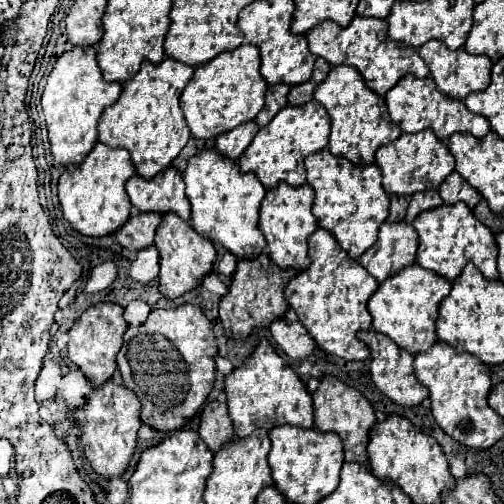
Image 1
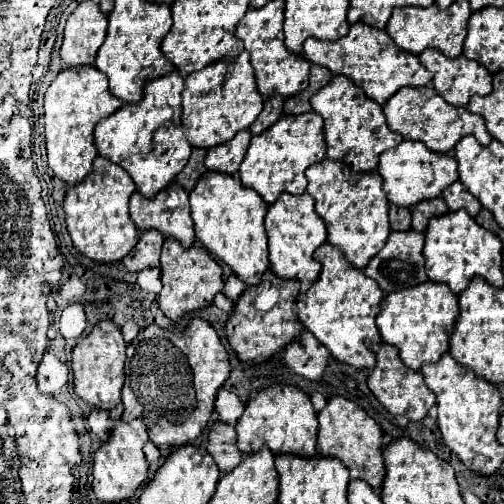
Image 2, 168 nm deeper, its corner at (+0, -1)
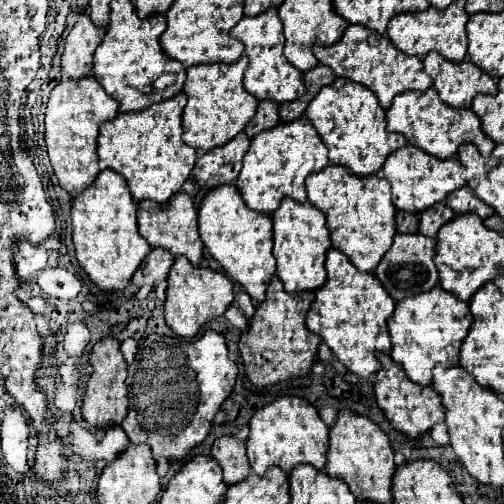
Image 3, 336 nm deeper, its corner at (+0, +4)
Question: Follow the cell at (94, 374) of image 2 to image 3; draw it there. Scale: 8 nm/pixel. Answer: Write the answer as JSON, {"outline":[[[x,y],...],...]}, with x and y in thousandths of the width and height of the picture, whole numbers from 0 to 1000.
{"outline":[[[204,669],[200,677],[192,677],[185,685],[181,704],[177,704],[177,720],[185,728],[185,740],[177,748],[165,808],[161,808],[165,831],[192,851],[212,851],[220,843],[240,843],[240,835],[252,823],[256,792],[252,792],[252,768],[248,768],[252,720],[248,720],[248,712],[236,696],[236,677],[224,673],[224,669]]]}

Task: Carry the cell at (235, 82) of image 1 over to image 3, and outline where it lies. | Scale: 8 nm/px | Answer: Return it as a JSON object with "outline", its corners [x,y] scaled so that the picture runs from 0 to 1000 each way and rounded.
{"outline":[[[490,113],[470,125],[423,125],[423,129],[383,129],[371,137],[367,188],[371,208],[363,220],[363,280],[399,300],[454,284],[482,252],[502,236],[510,220],[510,196],[482,177],[482,145],[490,137]]]}

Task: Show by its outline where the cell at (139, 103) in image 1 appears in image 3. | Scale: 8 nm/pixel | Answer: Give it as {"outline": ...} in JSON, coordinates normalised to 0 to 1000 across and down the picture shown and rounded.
{"outline":[[[359,185],[335,200],[308,204],[296,216],[264,220],[256,228],[232,228],[232,236],[200,248],[192,296],[196,327],[224,335],[252,355],[268,403],[280,403],[288,395],[331,403],[331,395],[359,379],[363,363],[379,347],[391,304],[359,276],[359,224],[367,204],[367,185]]]}

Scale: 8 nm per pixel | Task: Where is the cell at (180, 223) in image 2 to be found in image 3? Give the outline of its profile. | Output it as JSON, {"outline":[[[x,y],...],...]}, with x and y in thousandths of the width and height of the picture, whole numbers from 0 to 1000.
{"outline":[[[351,383],[343,395],[335,395],[327,407],[304,403],[304,399],[280,399],[272,415],[272,438],[276,438],[276,462],[292,474],[300,490],[319,490],[343,510],[363,506],[383,526],[399,526],[403,514],[403,478],[391,458],[391,415],[375,387]]]}

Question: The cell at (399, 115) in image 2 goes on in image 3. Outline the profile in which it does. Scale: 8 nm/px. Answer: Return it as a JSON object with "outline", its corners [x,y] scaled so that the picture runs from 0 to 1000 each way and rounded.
{"outline":[[[859,173],[847,177],[843,185],[831,185],[831,181],[792,185],[780,196],[780,208],[768,216],[768,256],[780,264],[804,268],[815,288],[839,296],[843,304],[867,315],[903,312],[907,296],[919,284],[938,284],[958,312],[970,312],[974,300],[982,296],[982,284],[958,268],[950,232],[935,216],[903,216],[903,212],[875,204]]]}

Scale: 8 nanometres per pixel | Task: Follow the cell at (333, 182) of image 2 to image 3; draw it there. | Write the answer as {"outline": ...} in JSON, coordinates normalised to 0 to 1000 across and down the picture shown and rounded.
{"outline":[[[653,327],[645,339],[613,347],[605,363],[613,403],[629,411],[649,435],[661,490],[685,502],[712,538],[740,538],[756,510],[772,498],[788,462],[772,359],[748,347],[712,351],[677,327]]]}

